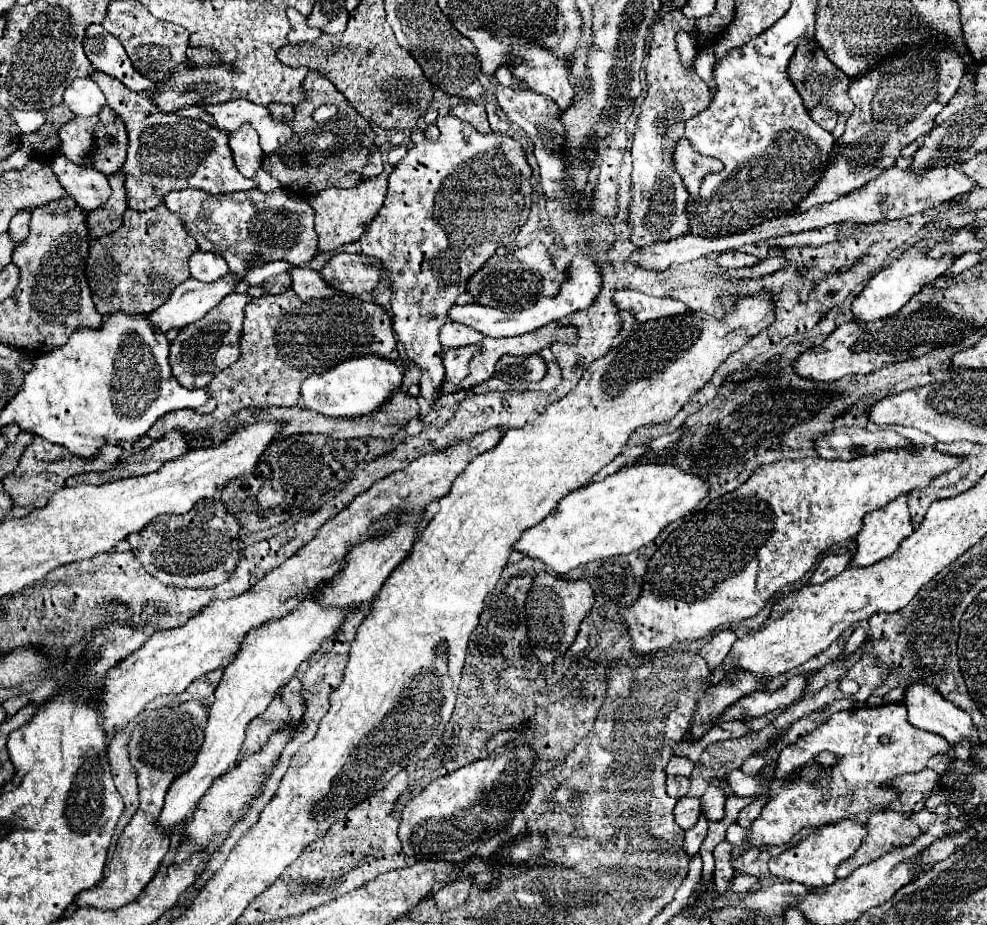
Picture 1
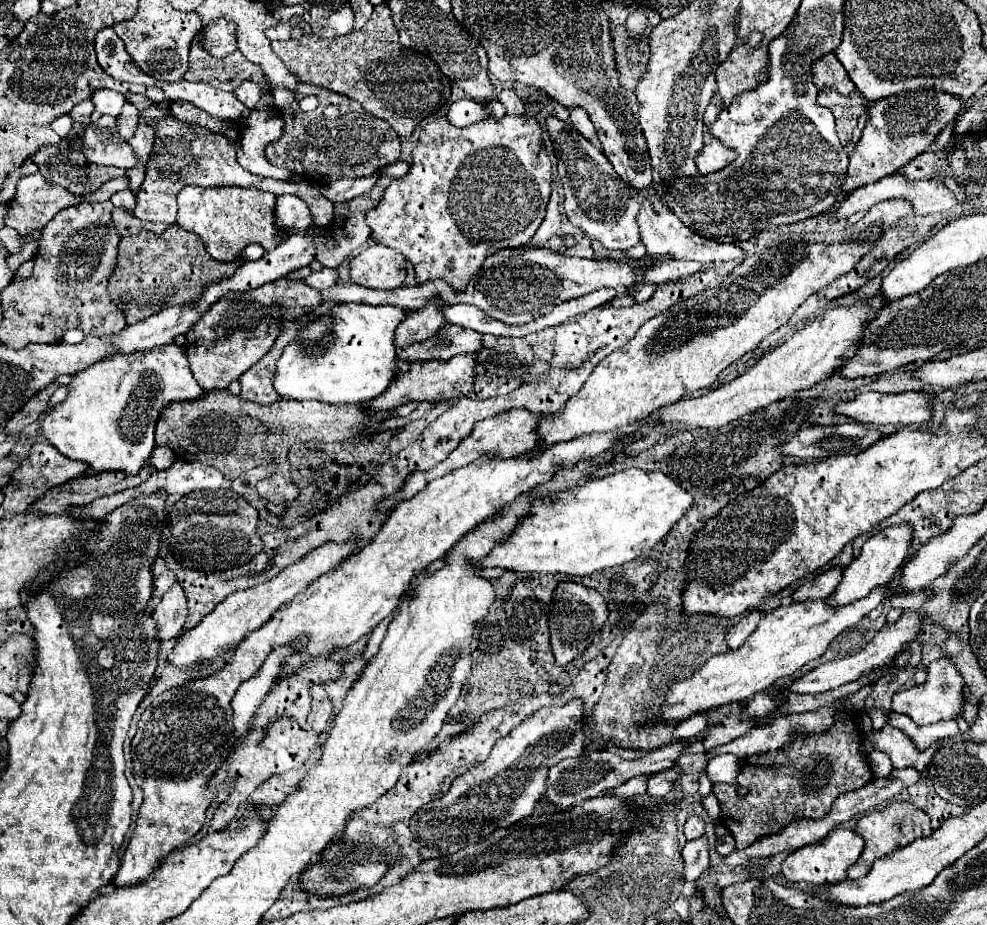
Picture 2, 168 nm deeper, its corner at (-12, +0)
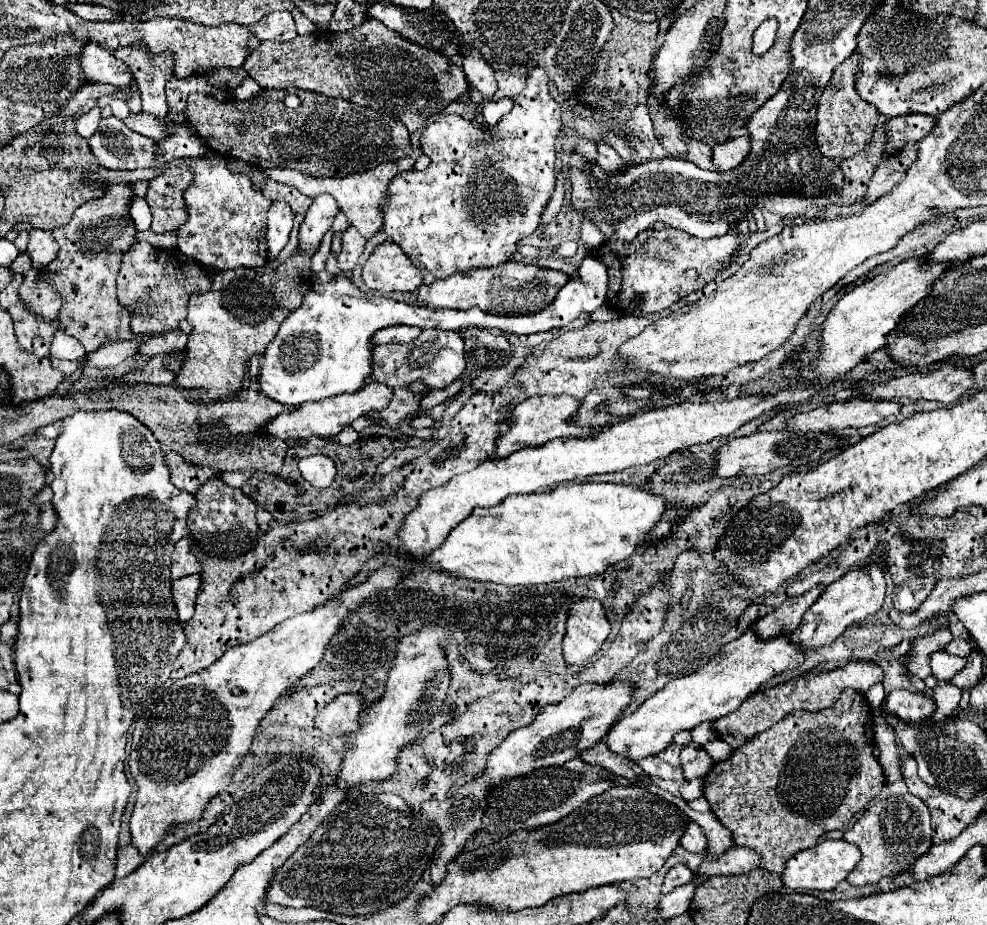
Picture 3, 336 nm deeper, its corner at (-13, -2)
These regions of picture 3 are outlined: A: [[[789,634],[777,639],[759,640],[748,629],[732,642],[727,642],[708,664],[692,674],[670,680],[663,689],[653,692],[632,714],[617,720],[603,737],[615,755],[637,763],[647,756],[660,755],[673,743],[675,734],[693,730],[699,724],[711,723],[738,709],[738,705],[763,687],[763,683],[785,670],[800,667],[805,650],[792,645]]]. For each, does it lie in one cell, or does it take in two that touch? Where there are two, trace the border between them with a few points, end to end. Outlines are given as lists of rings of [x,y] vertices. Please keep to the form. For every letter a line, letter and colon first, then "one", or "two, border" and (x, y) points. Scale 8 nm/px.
A: one

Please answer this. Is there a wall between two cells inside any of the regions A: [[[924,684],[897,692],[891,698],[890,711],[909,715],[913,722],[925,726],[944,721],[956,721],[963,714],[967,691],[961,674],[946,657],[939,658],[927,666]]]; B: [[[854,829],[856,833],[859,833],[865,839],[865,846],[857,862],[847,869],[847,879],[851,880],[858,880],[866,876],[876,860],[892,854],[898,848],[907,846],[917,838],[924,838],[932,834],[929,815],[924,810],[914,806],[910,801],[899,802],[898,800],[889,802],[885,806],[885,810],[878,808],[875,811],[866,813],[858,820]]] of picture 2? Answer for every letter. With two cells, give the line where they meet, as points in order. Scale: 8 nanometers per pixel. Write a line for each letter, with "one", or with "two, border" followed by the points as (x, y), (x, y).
A: one
B: one

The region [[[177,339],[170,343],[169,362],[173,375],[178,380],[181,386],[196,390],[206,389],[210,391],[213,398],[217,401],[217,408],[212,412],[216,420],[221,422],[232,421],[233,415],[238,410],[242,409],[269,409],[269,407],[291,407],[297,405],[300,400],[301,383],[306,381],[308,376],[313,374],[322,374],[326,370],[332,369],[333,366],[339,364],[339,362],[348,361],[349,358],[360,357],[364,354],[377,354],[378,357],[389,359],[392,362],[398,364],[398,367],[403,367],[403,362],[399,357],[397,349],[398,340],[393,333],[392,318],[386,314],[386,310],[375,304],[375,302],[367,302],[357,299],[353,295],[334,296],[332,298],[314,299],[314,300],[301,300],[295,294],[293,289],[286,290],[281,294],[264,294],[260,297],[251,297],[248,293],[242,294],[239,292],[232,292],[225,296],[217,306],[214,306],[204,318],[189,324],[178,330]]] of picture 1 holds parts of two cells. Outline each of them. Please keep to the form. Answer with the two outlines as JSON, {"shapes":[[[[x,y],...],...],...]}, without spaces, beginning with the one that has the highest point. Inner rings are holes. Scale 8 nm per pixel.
{"shapes":[[[[293,289],[286,290],[281,294],[264,294],[260,297],[253,297],[247,307],[245,308],[245,317],[243,322],[242,338],[240,343],[241,356],[237,362],[233,363],[232,366],[228,366],[225,370],[219,372],[213,381],[208,386],[208,391],[212,394],[213,398],[217,401],[217,408],[212,412],[216,420],[221,422],[232,421],[233,415],[237,413],[238,410],[242,409],[269,409],[269,407],[291,407],[297,405],[298,400],[300,400],[300,390],[301,383],[306,381],[308,376],[313,374],[322,374],[326,370],[332,369],[333,366],[339,364],[339,362],[348,361],[349,358],[360,357],[364,354],[377,354],[378,357],[389,359],[392,362],[398,364],[398,367],[403,367],[403,362],[399,357],[397,349],[398,340],[396,335],[393,333],[392,318],[386,314],[386,310],[375,304],[375,302],[367,302],[357,299],[353,295],[342,295],[334,296],[332,298],[325,299],[314,299],[314,300],[301,300],[295,294]]],[[[233,291],[209,310],[204,318],[178,330],[177,339],[170,343],[169,362],[181,386],[191,390],[207,390],[219,372],[239,360],[245,308],[251,299],[248,293]]]]}

